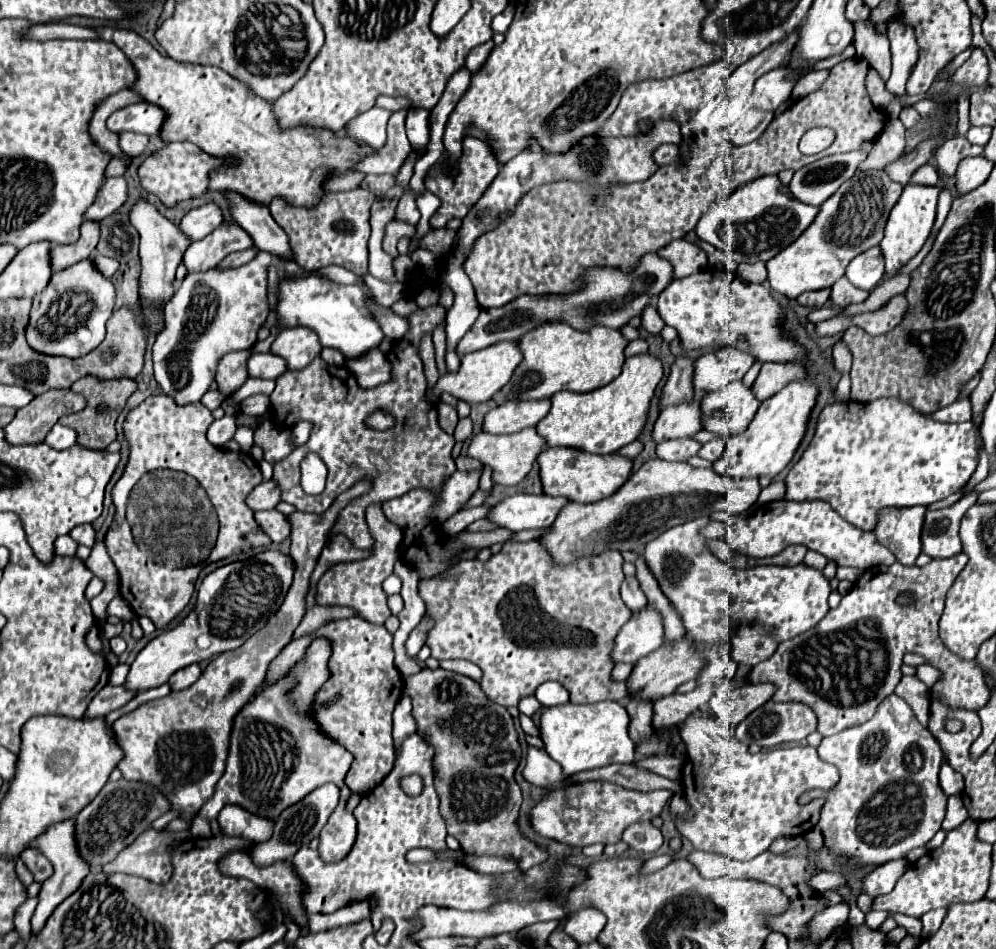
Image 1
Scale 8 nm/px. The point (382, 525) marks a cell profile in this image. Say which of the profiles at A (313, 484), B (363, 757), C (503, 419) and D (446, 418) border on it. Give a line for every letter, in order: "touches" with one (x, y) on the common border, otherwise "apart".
A: apart
B: touches (369, 622)
C: apart
D: apart

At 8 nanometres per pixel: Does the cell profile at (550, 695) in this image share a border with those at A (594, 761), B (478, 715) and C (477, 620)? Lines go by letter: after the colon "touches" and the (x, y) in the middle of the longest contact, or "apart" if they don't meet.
A: touches (555, 705)
B: apart
C: touches (555, 681)

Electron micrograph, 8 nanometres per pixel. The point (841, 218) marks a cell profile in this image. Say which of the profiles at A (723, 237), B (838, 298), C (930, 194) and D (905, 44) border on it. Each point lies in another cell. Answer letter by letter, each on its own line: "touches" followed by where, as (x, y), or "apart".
A: touches (796, 239)
B: touches (836, 281)
C: touches (889, 214)
D: apart

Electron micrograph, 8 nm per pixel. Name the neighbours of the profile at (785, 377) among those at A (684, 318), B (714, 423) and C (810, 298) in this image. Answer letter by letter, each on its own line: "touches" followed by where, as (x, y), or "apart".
A: touches (783, 362)
B: touches (754, 395)
C: apart

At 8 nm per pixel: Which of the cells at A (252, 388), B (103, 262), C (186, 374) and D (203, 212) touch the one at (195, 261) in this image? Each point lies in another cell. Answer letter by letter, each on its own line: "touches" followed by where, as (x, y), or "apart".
A: apart
B: apart
C: touches (202, 271)
D: touches (207, 234)

